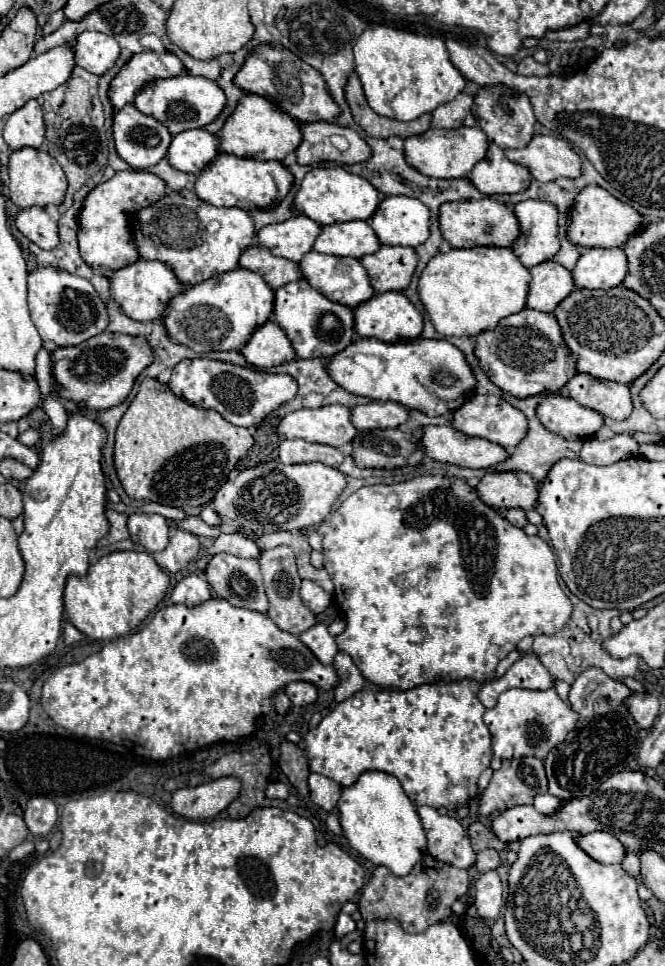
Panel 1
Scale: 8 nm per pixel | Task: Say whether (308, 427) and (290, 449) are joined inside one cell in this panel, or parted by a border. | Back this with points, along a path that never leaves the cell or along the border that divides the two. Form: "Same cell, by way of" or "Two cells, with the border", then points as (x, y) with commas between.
Two cells, with the border (281, 439), (303, 439), (307, 442), (328, 444), (329, 446), (334, 446), (341, 449)

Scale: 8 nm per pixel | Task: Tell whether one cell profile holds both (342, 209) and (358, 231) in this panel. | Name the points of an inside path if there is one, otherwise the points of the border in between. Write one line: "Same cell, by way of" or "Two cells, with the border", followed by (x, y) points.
Two cells, with the border (321, 226), (341, 222), (350, 222), (351, 220), (367, 221)

